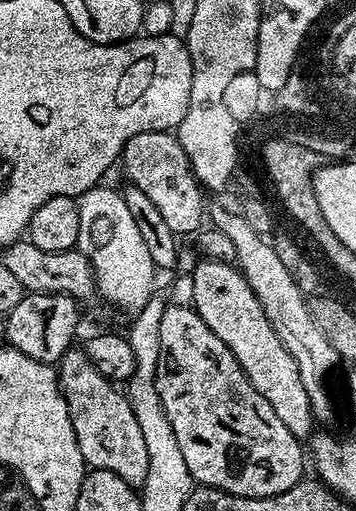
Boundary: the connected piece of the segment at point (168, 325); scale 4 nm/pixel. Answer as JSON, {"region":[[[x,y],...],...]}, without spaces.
{"region":[[[167,305],[164,309],[156,387],[192,480],[204,487],[229,490],[243,477],[247,461],[253,463],[253,441],[259,445],[263,441],[265,397],[257,393],[225,341],[205,325],[194,306]]]}

